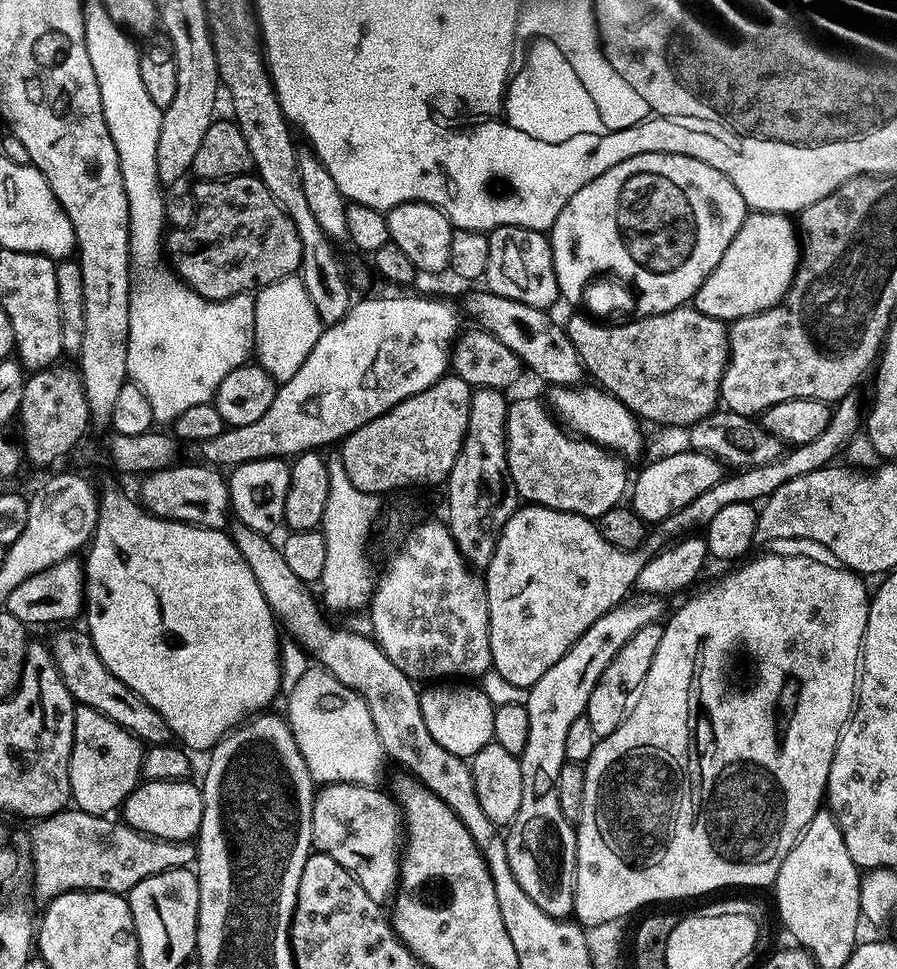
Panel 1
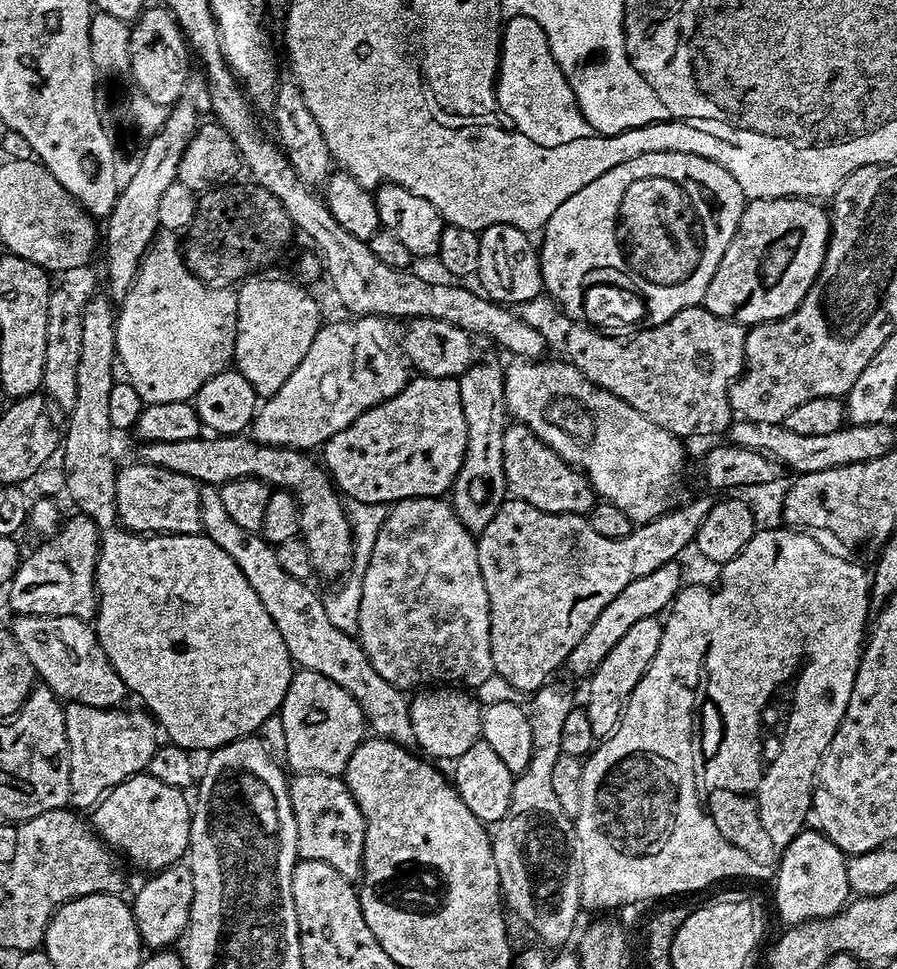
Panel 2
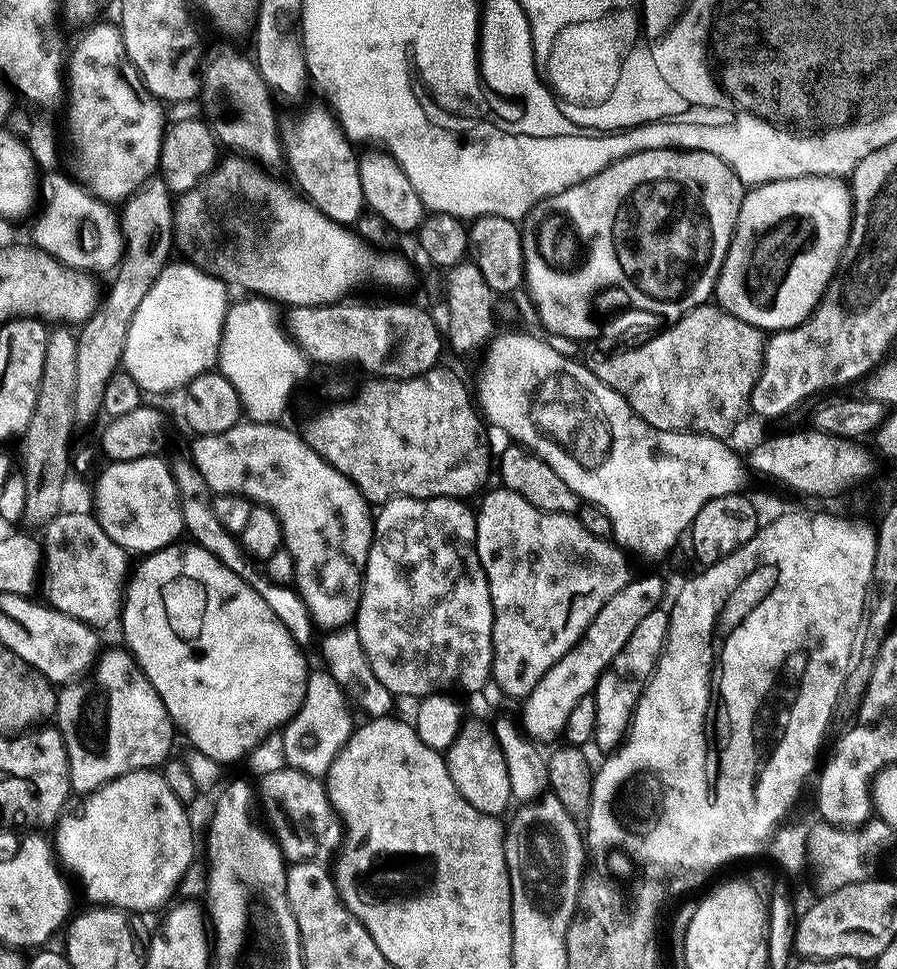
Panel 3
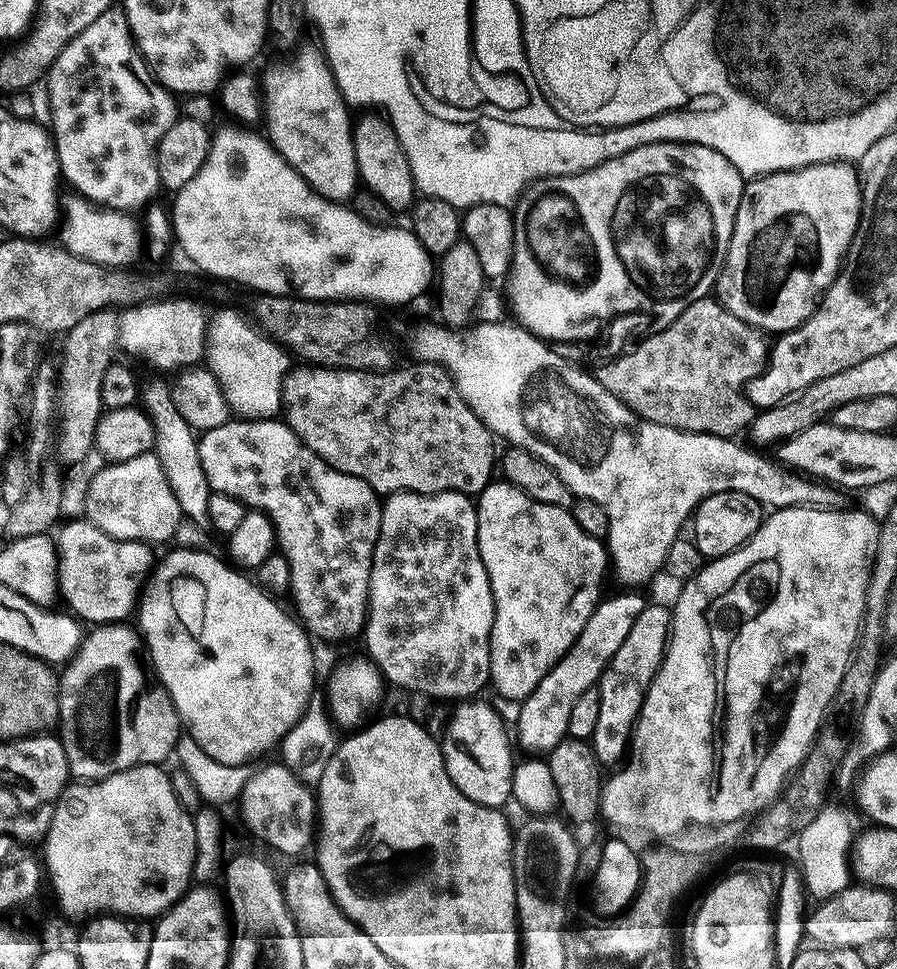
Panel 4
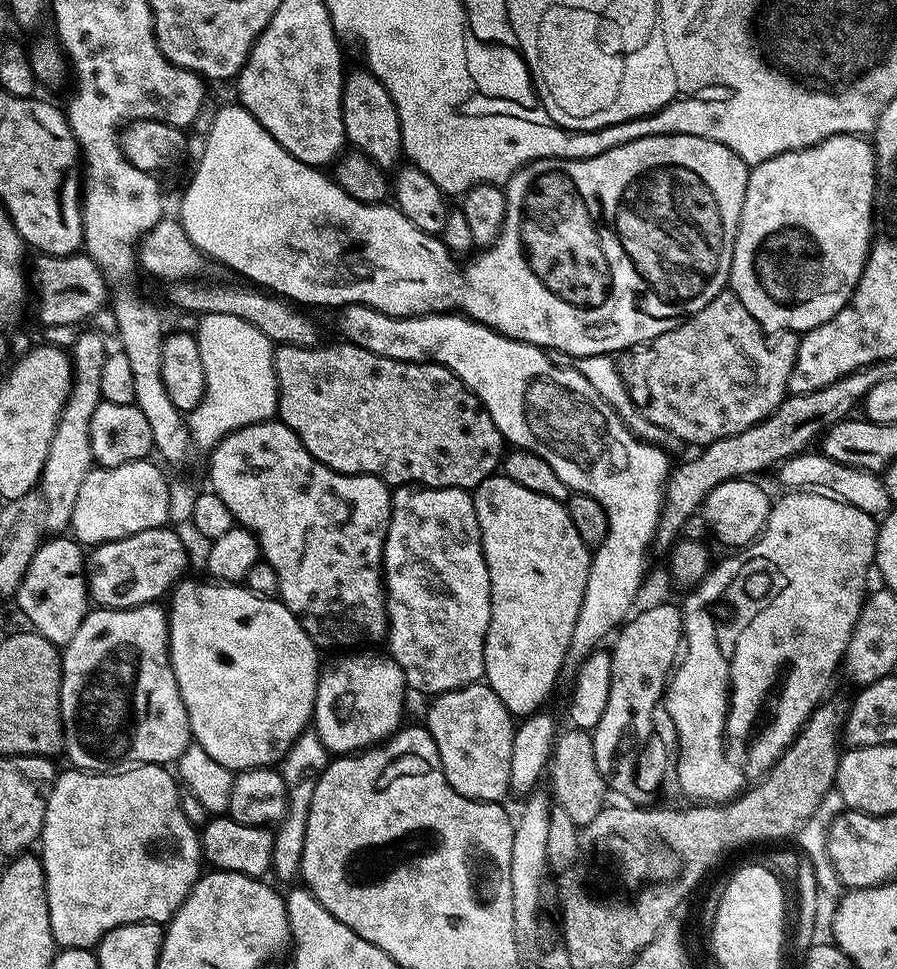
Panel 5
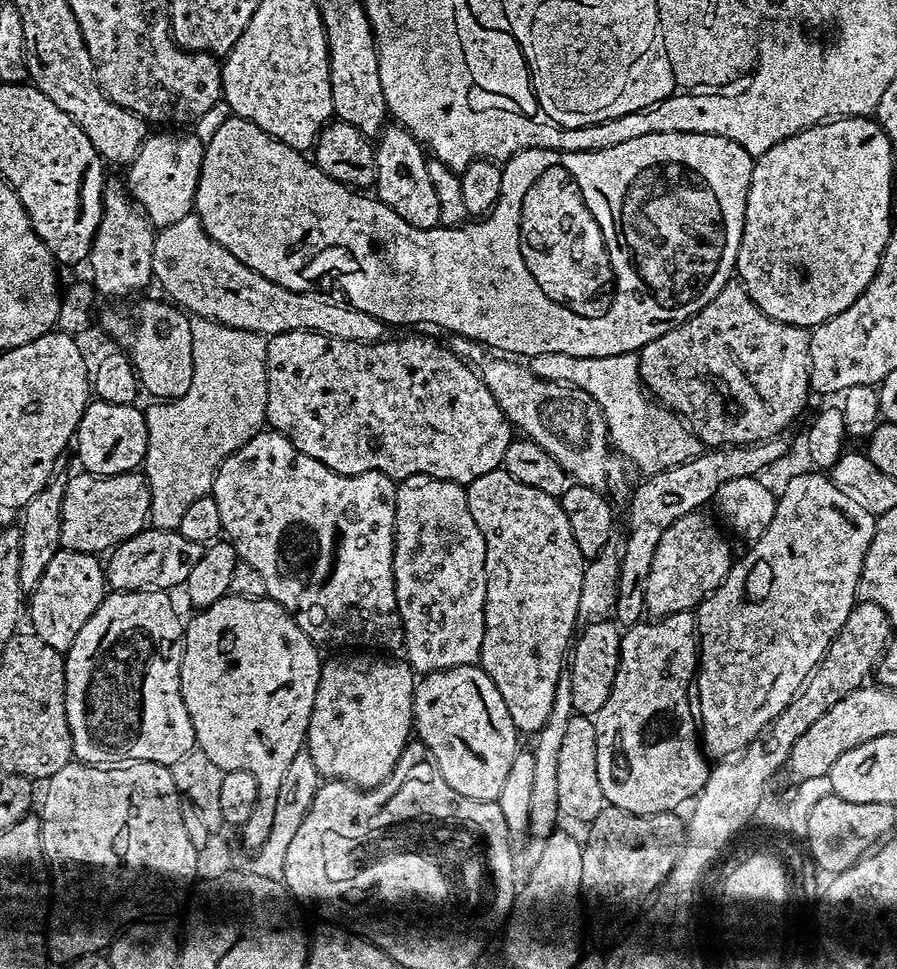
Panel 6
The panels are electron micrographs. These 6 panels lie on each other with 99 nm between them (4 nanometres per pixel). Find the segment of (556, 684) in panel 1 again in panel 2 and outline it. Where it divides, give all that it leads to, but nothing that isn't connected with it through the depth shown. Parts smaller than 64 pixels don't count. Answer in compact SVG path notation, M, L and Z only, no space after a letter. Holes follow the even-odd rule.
M545 686L539 688L535 694L531 697L532 708L530 704L530 711L528 712L528 717L530 718L530 726L532 727L532 733L534 734L534 754L530 760L530 766L526 768L524 772L519 773L515 777L514 783L512 785L512 801L510 802L510 810L501 819L500 823L495 825L494 835L492 836L492 849L494 850L494 862L498 864L498 874L500 875L500 891L506 897L507 903L533 928L535 935L539 937L540 940L544 939L546 936L552 936L552 940L561 940L564 945L567 945L569 941L573 939L574 934L568 931L568 924L571 924L574 928L578 924L578 914L582 912L582 905L580 902L580 886L579 883L572 882L572 884L564 884L564 879L568 876L568 871L575 869L578 864L577 857L574 855L573 840L574 840L574 828L570 823L570 817L564 813L562 810L562 805L558 803L558 797L554 795L554 764L558 762L560 757L562 746L562 726L566 723L566 716L570 714L570 710L574 707L574 700L572 696L564 688L552 688L553 686Z

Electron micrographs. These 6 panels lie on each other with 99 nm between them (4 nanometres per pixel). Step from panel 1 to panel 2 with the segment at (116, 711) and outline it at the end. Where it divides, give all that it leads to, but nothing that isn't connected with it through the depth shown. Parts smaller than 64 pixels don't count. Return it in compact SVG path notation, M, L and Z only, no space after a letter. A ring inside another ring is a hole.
M13 615L10 627L14 638L22 650L26 650L26 658L34 666L37 677L57 696L68 702L85 704L91 708L115 708L125 703L124 696L129 695L128 687L114 670L108 655L102 650L100 640L96 636L95 627L87 620L79 620L73 616L18 616Z

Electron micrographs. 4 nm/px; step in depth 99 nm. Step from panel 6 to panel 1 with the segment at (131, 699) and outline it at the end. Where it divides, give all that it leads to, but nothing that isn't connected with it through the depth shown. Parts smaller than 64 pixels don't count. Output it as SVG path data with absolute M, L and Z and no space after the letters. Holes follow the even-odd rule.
M77 707L74 714L72 753L68 763L71 803L81 812L108 816L121 807L124 799L135 790L141 779L140 766L144 761L145 745L122 726L106 718L98 710Z

